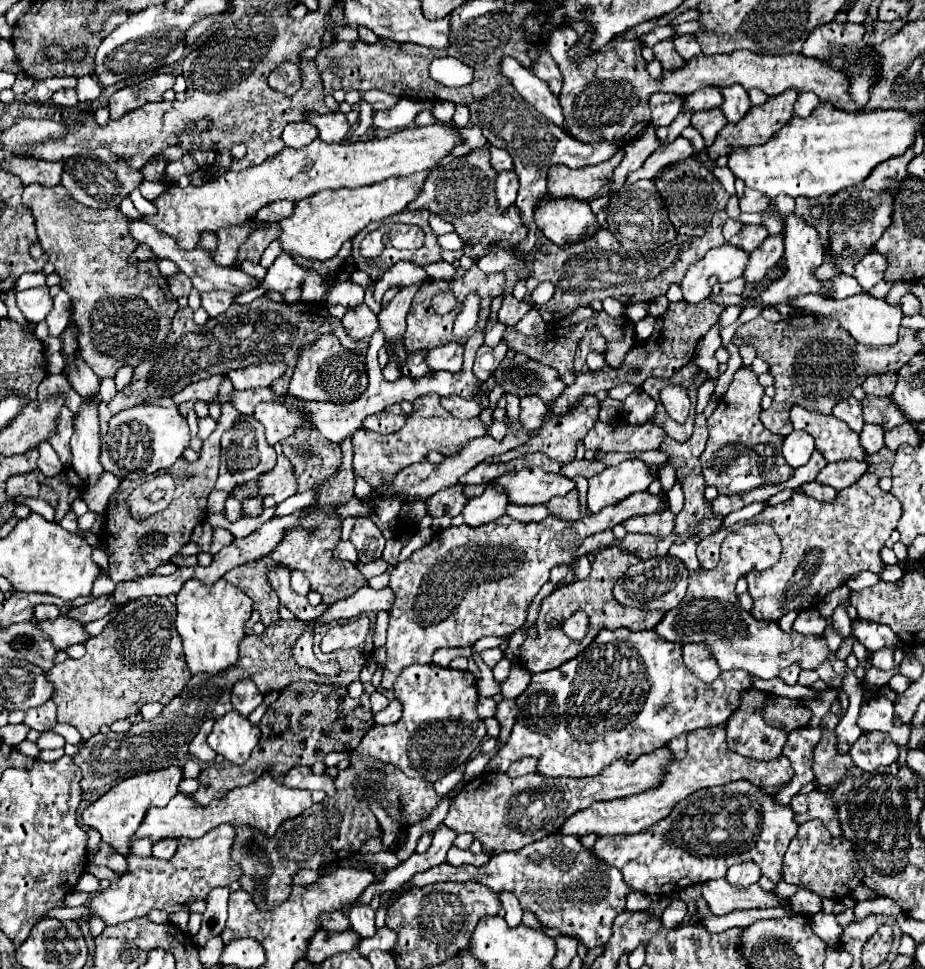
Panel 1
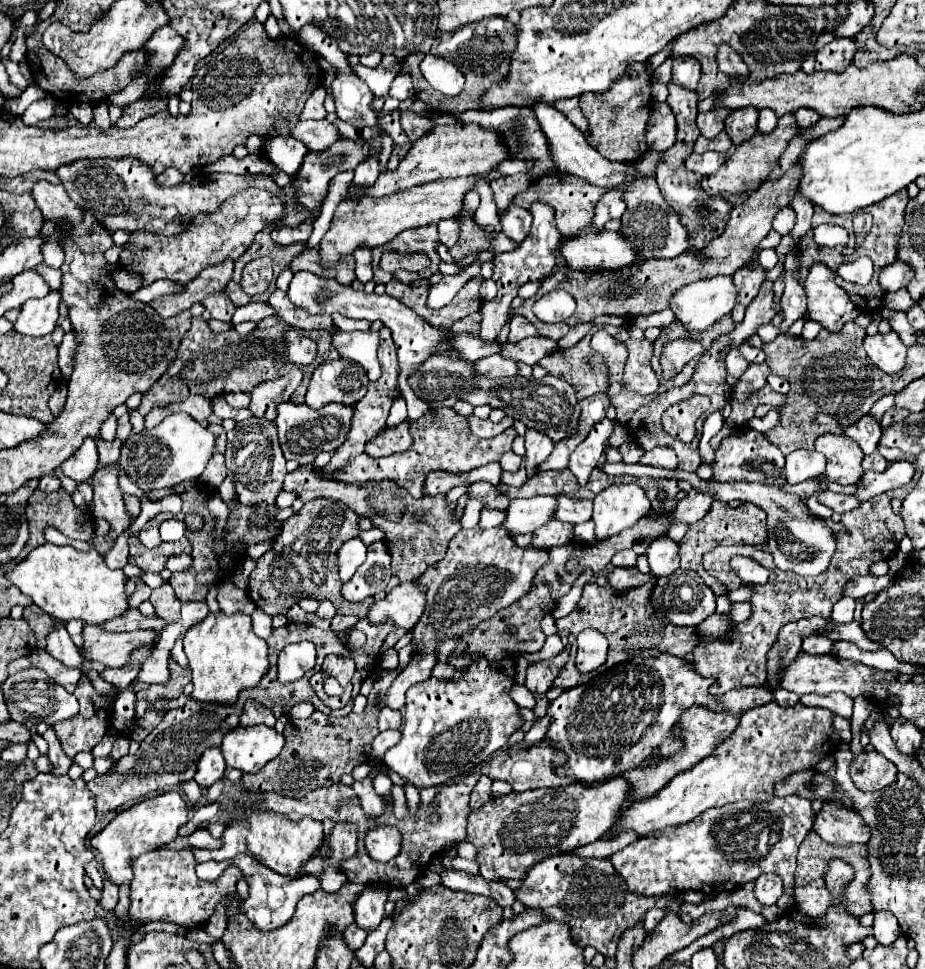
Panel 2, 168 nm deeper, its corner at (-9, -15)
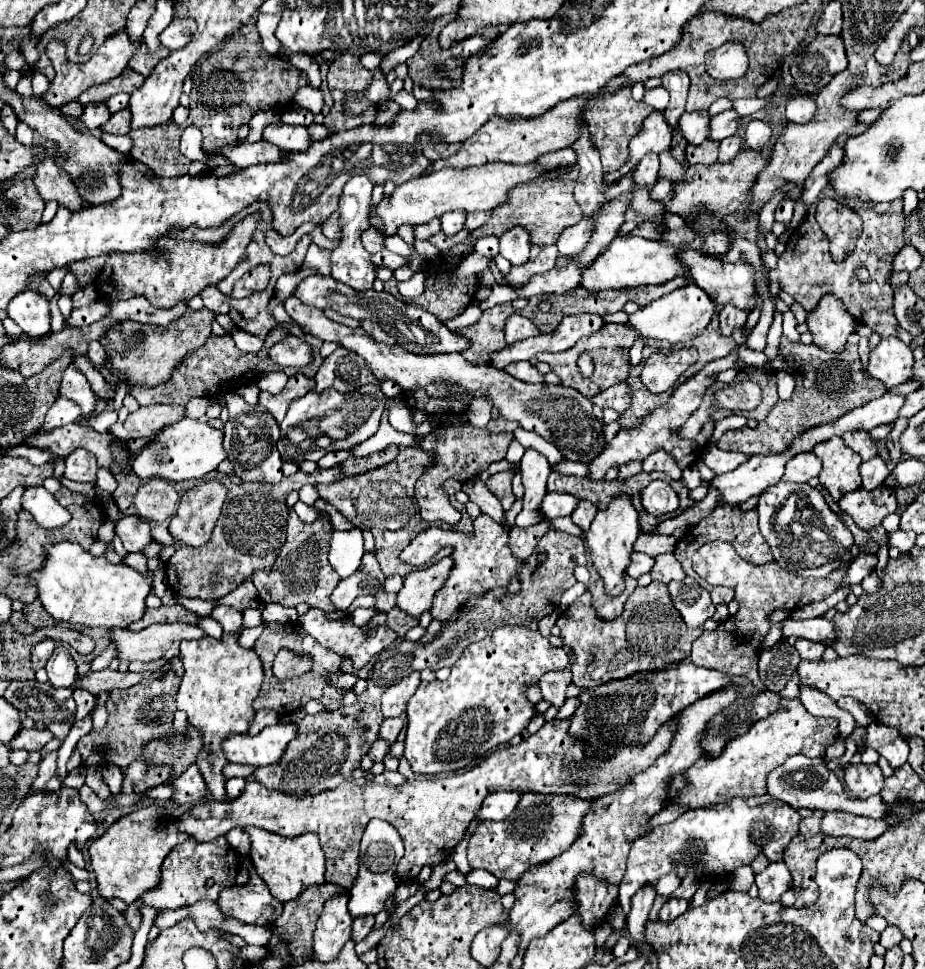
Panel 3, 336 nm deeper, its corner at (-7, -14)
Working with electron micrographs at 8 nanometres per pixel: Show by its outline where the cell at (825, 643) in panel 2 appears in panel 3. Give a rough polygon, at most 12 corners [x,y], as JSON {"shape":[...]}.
{"shape":[[798,638],[794,646],[802,660],[820,660],[824,644]]}

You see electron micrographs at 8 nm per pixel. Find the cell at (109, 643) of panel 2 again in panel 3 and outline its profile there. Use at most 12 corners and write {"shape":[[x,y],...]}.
{"shape":[[192,624],[112,630],[120,660],[172,660],[182,640],[204,638]]}

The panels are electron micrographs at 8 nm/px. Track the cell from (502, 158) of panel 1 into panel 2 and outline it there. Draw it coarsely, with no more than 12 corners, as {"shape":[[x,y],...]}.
{"shape":[[530,175],[500,177],[490,185],[500,209],[530,187]]}

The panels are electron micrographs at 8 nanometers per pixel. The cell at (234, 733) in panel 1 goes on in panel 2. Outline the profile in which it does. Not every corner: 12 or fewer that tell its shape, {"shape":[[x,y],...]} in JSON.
{"shape":[[266,725],[224,735],[226,767],[256,773],[278,757],[284,737]]}

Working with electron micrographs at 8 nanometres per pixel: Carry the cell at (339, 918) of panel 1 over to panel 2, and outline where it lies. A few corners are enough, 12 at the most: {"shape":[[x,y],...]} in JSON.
{"shape":[[348,925],[344,941],[352,951],[362,947],[368,933],[358,925]]}

